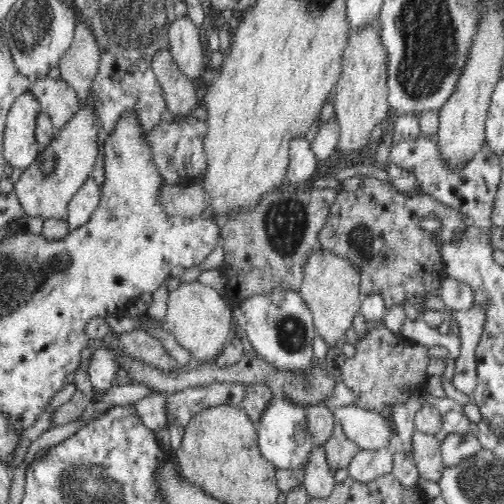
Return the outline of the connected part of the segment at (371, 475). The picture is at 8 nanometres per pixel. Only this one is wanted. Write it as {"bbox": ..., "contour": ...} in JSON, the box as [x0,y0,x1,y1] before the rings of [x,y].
{"bbox":[348,448,393,481],"contour":[[[387,448],[376,452],[360,451],[348,466],[349,476],[358,481],[372,481],[385,473],[392,473],[393,454]]]}

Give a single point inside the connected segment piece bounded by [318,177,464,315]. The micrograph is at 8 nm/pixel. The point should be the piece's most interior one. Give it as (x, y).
(401, 260)

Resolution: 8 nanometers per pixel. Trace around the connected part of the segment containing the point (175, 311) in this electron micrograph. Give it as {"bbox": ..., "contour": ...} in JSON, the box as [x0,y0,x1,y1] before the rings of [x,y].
{"bbox":[163,279,233,361],"contour":[[[196,279],[168,292],[167,314],[163,320],[165,328],[172,332],[182,348],[190,351],[198,361],[213,361],[222,353],[224,346],[233,336],[233,317],[224,296],[212,287]]]}

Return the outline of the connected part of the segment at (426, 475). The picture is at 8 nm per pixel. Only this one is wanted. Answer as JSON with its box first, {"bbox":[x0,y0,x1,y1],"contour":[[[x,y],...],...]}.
{"bbox":[412,429,446,483],"contour":[[[415,429],[412,434],[412,460],[424,480],[438,483],[442,470],[446,467],[441,458],[441,442],[434,435]]]}

